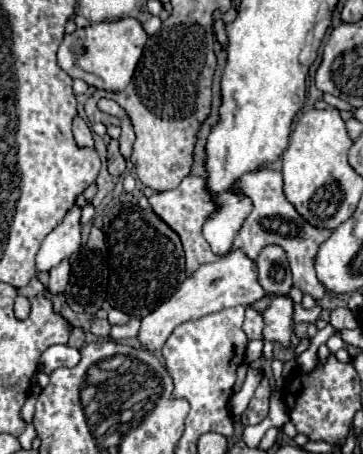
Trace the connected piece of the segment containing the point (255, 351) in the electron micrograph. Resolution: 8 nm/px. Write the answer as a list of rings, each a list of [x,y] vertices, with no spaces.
[[[251,340],[247,346],[247,354],[245,354],[247,364],[261,358],[261,356],[263,356],[263,340]]]

